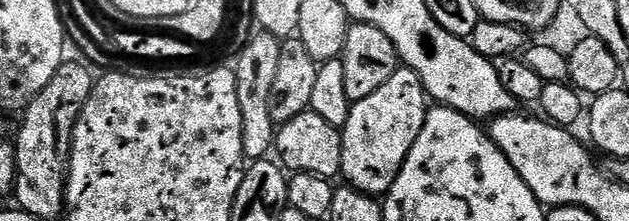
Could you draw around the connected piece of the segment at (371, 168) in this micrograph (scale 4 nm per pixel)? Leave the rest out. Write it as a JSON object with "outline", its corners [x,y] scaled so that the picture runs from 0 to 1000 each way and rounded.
{"outline":[[[634,308],[590,434],[560,466],[552,561],[542,588],[545,724],[541,801],[571,869],[610,887],[641,760],[641,724],[653,688],[676,557],[679,430],[658,317]]]}

